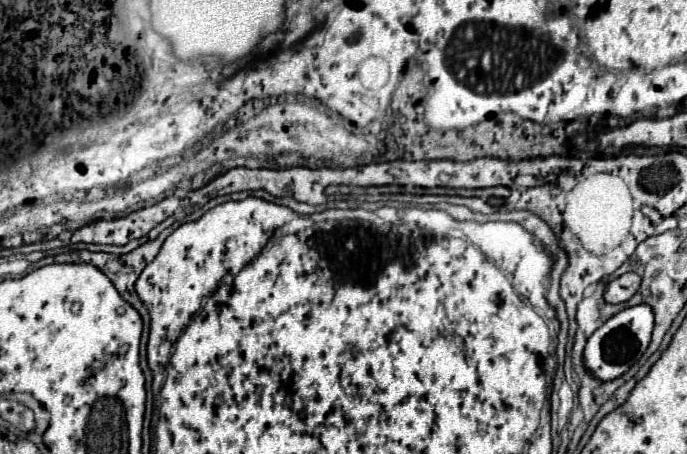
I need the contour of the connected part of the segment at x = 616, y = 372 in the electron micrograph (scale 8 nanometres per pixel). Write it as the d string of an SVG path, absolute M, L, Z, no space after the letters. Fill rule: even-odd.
M647 304L631 306L617 312L589 336L585 352L583 352L585 368L597 380L613 380L625 374L631 368L631 364L637 362L641 354L647 350L649 340L651 340L651 330L653 330L653 312Z

